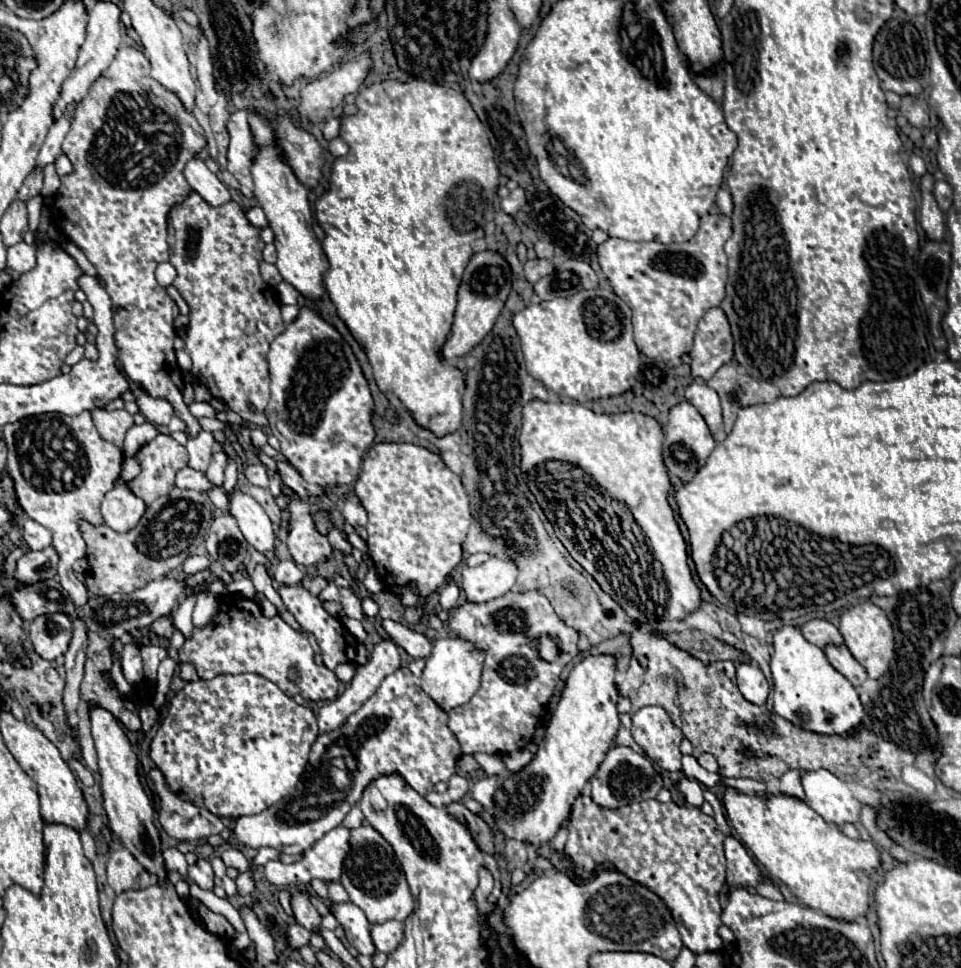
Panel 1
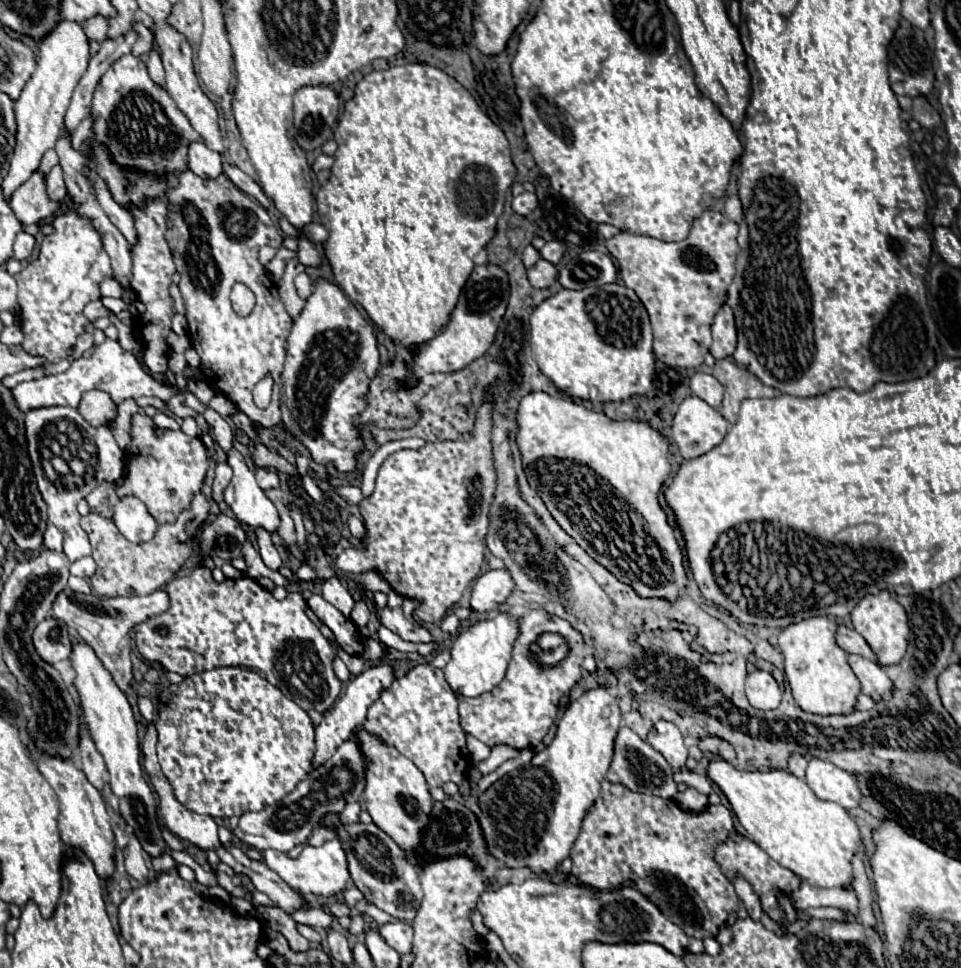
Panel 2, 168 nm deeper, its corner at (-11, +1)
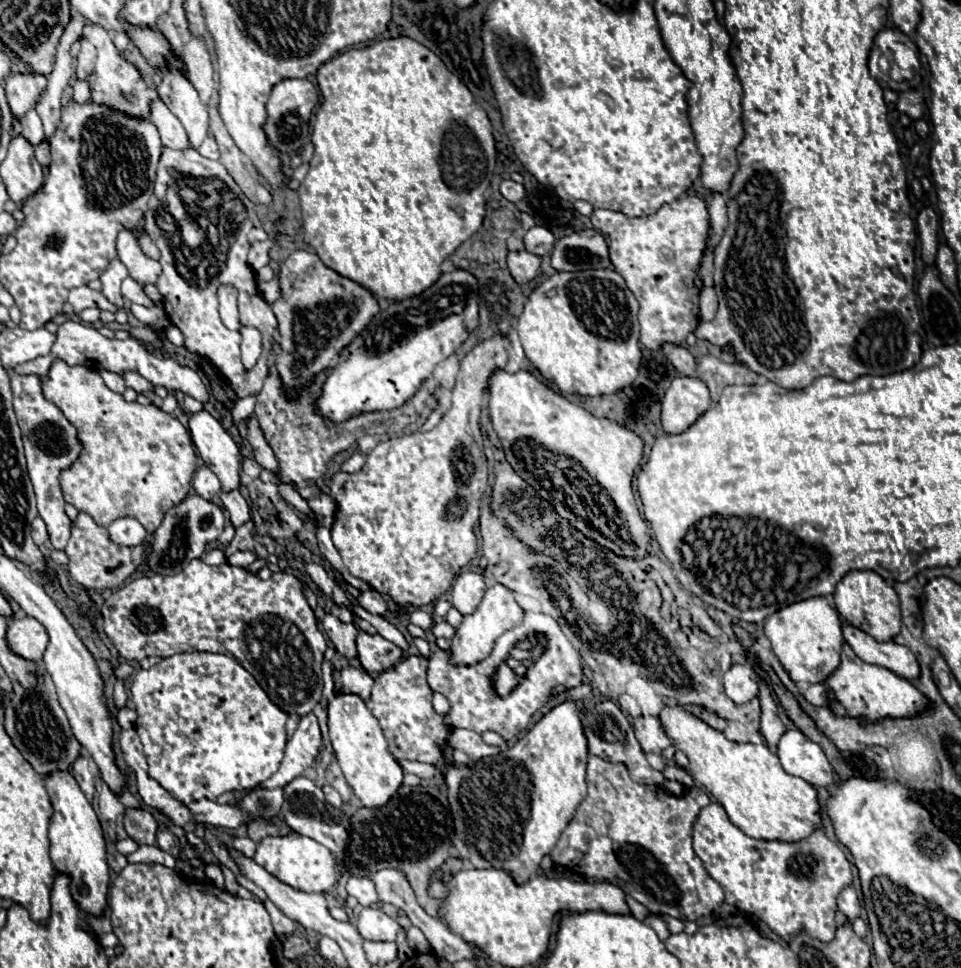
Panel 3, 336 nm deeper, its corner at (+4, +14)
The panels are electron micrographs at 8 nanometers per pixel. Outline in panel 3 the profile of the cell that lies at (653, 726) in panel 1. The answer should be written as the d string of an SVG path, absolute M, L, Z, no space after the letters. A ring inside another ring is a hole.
M642 715L638 719L634 719L634 731L636 731L636 739L642 745L644 753L660 753L662 749L666 749L672 741L666 737L660 721L652 715Z

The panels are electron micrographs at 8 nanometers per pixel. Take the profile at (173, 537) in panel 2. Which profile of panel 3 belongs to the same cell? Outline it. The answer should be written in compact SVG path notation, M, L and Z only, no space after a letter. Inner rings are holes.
M80 513L76 525L72 527L72 535L66 545L66 555L68 555L68 573L70 577L86 587L86 589L116 589L120 587L134 571L138 565L144 563L144 545L138 547L118 547L110 541L108 531L92 521L88 513Z

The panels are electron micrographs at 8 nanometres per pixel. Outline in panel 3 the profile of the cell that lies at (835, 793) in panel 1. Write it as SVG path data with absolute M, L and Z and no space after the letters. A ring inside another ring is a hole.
M790 729L780 737L776 755L786 773L802 777L814 787L828 787L834 783L834 769L824 751L798 729Z

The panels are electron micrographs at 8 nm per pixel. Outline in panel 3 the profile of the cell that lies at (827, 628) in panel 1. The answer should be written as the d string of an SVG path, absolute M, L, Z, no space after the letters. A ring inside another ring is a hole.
M844 625L842 631L844 631L846 643L862 661L886 667L908 681L914 681L916 677L920 677L920 665L916 661L916 655L908 647L898 645L894 641L878 643L874 637L870 637L868 633L852 625Z

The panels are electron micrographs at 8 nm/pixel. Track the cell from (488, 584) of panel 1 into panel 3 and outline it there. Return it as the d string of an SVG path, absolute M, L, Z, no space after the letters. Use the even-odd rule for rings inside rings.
M466 571L456 577L450 593L450 601L462 615L472 615L480 605L484 591L486 591L486 583L482 575L476 571Z

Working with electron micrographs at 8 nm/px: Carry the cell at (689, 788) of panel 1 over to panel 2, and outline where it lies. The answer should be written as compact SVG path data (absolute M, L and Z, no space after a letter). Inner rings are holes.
M683 768L683 770L675 772L673 778L675 778L675 782L683 782L683 784L687 784L689 788L695 788L697 792L701 792L701 794L705 794L705 796L709 796L709 794L713 792L709 778L703 776L703 774L697 774L697 772L693 772L693 770Z

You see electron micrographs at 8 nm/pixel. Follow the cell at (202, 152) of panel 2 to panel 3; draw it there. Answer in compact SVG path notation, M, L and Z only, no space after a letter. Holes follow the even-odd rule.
M156 99L152 101L152 109L150 109L150 121L156 125L160 139L166 147L170 149L186 149L190 147L188 143L188 135L182 127L182 123L178 121L178 117L164 105L164 101Z

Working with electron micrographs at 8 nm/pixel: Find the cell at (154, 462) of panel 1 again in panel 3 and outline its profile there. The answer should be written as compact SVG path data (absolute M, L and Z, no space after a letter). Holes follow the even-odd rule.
M54 361L48 377L40 379L44 397L48 397L80 433L82 453L74 465L60 473L66 503L88 513L104 527L120 517L136 517L148 535L152 535L162 523L164 513L190 493L198 457L188 429L152 403L128 403L120 393L104 385L100 373L84 369L84 365Z

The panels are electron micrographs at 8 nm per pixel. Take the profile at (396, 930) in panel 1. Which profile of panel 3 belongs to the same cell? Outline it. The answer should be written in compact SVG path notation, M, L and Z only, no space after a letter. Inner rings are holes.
M366 907L356 919L356 927L366 941L394 941L400 925L380 907Z

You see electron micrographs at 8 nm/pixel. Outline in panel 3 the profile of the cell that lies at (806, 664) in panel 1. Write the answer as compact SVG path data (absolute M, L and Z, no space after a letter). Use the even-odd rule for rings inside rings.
M812 597L792 603L766 619L764 635L772 643L772 651L782 667L790 673L792 681L820 683L840 665L840 649L844 643L842 621L838 611L828 605L826 597Z

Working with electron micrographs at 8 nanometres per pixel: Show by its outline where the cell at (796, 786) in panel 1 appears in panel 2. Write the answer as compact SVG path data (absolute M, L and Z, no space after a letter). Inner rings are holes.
M795 754L795 756L791 756L791 760L789 760L789 768L787 768L793 776L797 776L797 778L803 778L805 776L805 770L807 770L807 760L803 758L803 756L799 756L799 754Z

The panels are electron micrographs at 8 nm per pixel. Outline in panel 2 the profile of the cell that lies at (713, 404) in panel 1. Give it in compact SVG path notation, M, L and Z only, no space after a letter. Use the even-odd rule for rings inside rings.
M695 372L691 376L691 392L697 394L701 400L705 400L709 406L715 406L715 410L721 410L725 390L711 374Z

